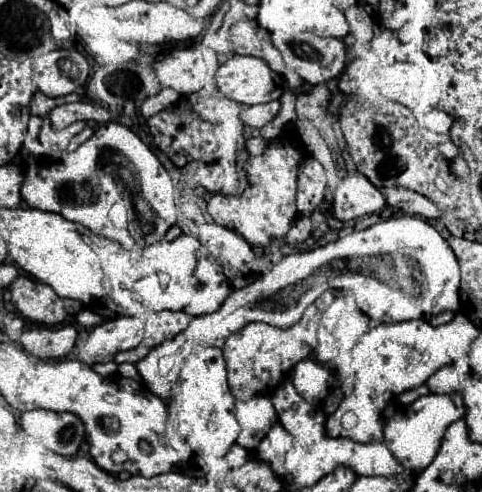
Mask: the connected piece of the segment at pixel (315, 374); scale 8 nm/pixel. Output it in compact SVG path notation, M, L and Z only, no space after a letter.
M303 359L295 365L295 369L291 373L291 381L293 381L295 389L309 403L317 403L317 401L327 399L327 395L331 391L333 375L325 365L317 363L313 359Z

